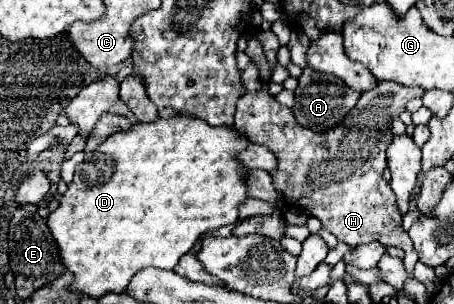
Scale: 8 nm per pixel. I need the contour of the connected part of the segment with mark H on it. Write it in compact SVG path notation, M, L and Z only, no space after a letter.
M379 82L375 88L361 94L359 104L345 116L345 120L337 128L323 134L315 134L309 128L299 126L293 112L287 106L279 104L275 96L267 92L267 88L261 88L255 92L247 92L239 98L235 110L235 128L245 132L251 142L267 146L271 152L275 152L279 166L273 174L273 184L289 200L289 206L297 206L307 214L319 218L323 222L323 228L329 230L339 242L359 246L371 240L379 240L385 246L401 248L405 252L405 268L411 274L417 262L417 252L411 244L409 234L401 228L401 216L395 206L395 196L383 178L383 170L387 168L385 150L393 140L393 134L389 130L391 120L405 110L405 102L421 96L423 88L403 88L401 84Z

